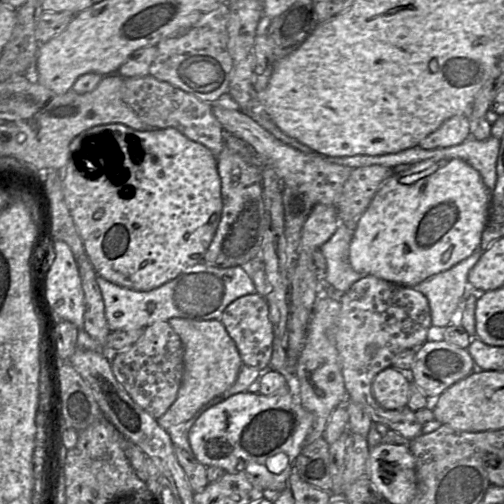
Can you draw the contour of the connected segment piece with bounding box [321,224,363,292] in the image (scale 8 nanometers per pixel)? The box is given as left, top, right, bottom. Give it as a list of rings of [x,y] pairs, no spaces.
[[[340,224],[332,237],[321,246],[327,261],[327,268],[322,277],[327,286],[337,292],[347,291],[363,276],[349,263],[349,246],[352,236],[353,227]]]

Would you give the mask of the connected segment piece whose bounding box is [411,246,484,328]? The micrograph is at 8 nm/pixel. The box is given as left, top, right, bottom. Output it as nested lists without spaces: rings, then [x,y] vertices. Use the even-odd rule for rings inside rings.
[[[478,246],[469,257],[450,269],[432,275],[411,287],[426,297],[433,327],[445,328],[452,322],[453,313],[460,307],[467,282],[469,283],[469,271],[483,252],[483,248]]]

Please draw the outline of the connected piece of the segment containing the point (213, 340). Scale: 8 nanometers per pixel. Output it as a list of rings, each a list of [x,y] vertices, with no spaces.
[[[172,318],[170,326],[183,345],[183,373],[176,399],[167,411],[156,419],[166,430],[189,420],[204,404],[225,392],[236,380],[242,361],[233,339],[221,320]]]

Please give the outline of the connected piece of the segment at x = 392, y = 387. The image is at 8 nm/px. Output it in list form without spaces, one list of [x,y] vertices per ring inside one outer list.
[[[389,366],[374,377],[372,394],[382,408],[398,410],[406,407],[410,388],[410,377],[407,374]]]

